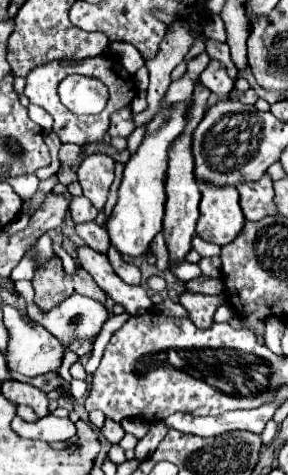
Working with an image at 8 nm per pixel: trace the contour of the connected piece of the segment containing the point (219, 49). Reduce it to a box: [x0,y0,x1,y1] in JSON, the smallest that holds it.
[204,39,236,75]

